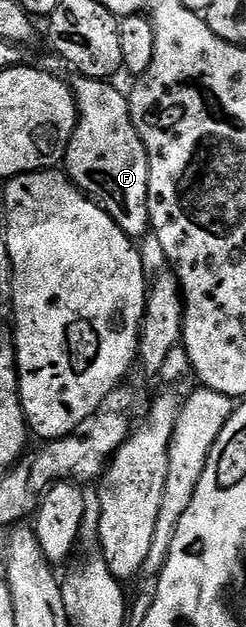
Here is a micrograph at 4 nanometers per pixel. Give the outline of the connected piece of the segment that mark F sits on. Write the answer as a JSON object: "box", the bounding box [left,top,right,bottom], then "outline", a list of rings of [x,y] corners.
{"box":[65,76,151,239],"outline":[[[80,76],[74,80],[69,86],[75,96],[79,121],[67,144],[65,172],[82,193],[111,216],[125,235],[142,239],[151,229],[147,206],[149,163],[145,143],[133,127],[128,94],[114,89],[110,80],[95,81]]]}

